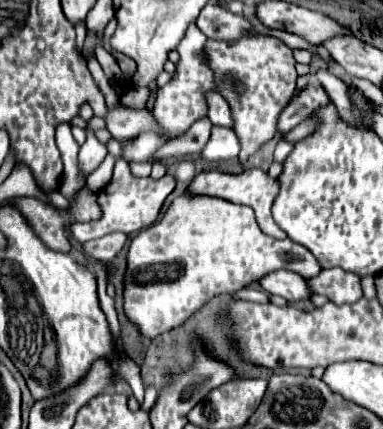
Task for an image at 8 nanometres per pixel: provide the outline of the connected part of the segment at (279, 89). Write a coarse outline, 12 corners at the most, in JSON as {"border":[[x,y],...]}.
{"border":[[278,38],[206,42],[226,98],[240,162],[276,134],[296,90],[296,60]]}

